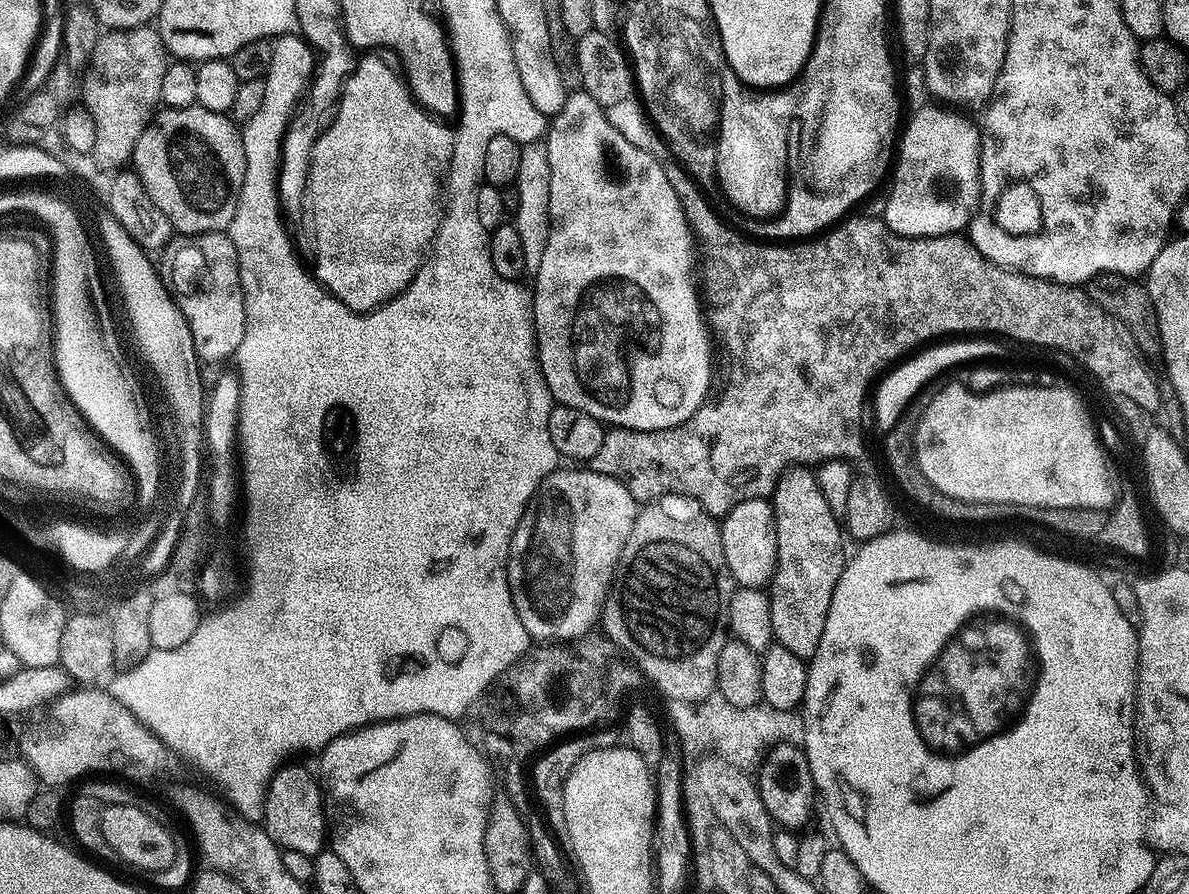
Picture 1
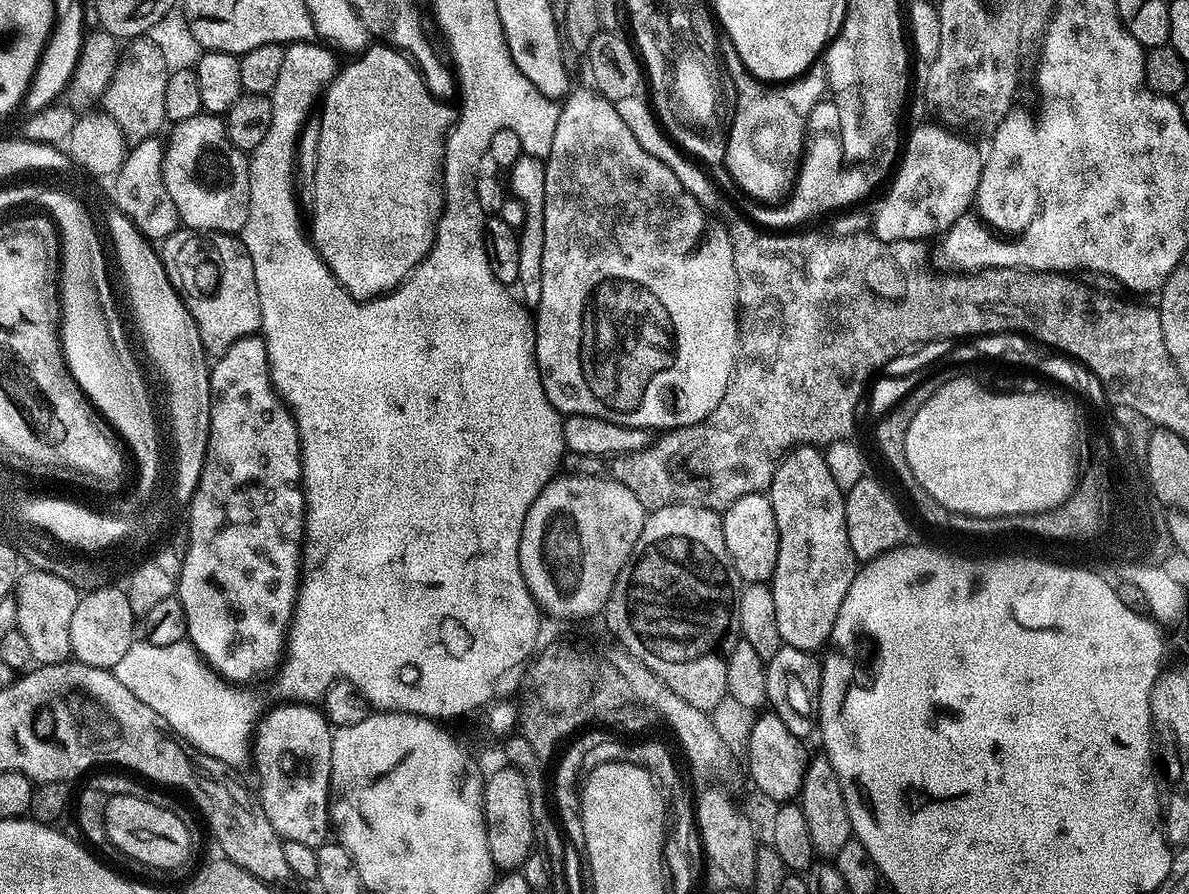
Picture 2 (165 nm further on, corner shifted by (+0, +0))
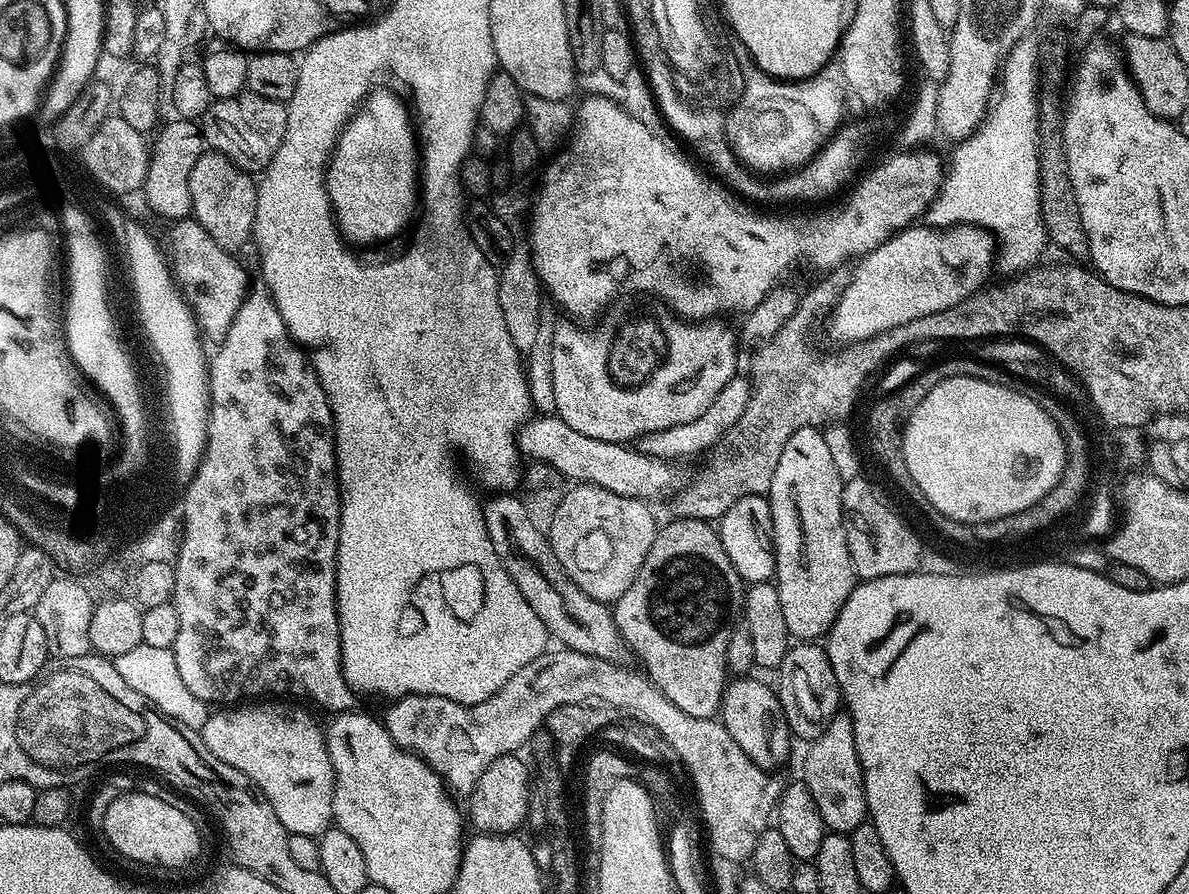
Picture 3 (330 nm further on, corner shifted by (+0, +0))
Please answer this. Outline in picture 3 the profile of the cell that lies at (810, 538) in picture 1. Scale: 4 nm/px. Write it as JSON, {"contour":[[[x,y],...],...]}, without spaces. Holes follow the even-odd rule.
{"contour":[[[803,428],[790,434],[782,450],[782,458],[778,458],[778,470],[774,470],[774,482],[770,482],[770,490],[766,495],[774,522],[776,547],[774,583],[778,590],[778,598],[782,598],[782,614],[786,617],[789,637],[800,642],[816,642],[827,637],[846,598],[850,598],[858,583],[844,529],[842,494],[845,483],[834,466],[821,429]]]}

